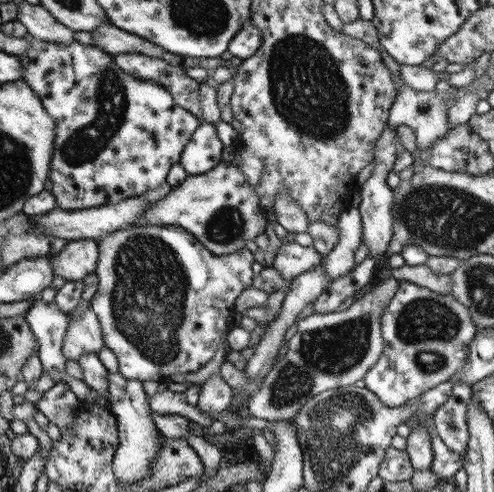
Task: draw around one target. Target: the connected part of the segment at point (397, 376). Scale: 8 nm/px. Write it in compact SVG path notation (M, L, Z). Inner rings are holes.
M398 281L397 290L386 304L380 316L380 335L382 351L376 363L362 378L364 387L375 394L383 405L391 408L417 400L422 393L441 382L449 381L467 360L468 347L471 345L476 326L465 308L449 292L439 294L417 284Z

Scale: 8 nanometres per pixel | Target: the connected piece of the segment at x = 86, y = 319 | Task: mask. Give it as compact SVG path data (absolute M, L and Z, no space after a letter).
M86 308L81 316L68 317L62 342L62 353L67 360L79 360L84 354L97 354L104 342L99 321L93 311Z

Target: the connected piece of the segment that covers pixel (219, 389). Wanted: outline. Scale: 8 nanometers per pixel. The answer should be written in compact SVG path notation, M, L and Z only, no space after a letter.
M215 374L201 386L196 402L197 409L211 419L218 419L219 413L227 410L232 400L232 388Z

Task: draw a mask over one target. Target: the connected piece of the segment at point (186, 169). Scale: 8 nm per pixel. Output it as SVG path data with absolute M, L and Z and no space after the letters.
M201 121L183 147L176 168L185 175L201 175L222 162L223 147L217 139L215 127Z

